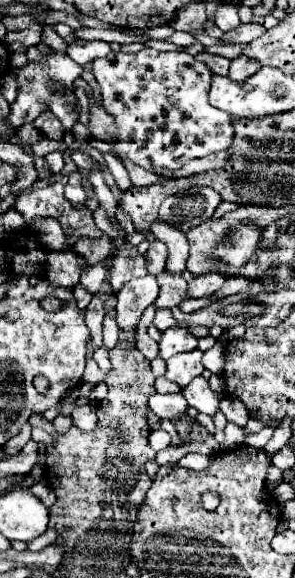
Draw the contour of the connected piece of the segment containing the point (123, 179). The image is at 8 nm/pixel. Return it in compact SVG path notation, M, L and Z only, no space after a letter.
M105 154L105 160L107 160L107 166L109 166L109 170L111 170L113 178L115 178L117 188L121 192L127 192L131 188L131 180L129 180L129 174L127 174L125 166L115 156L111 156L111 154Z

